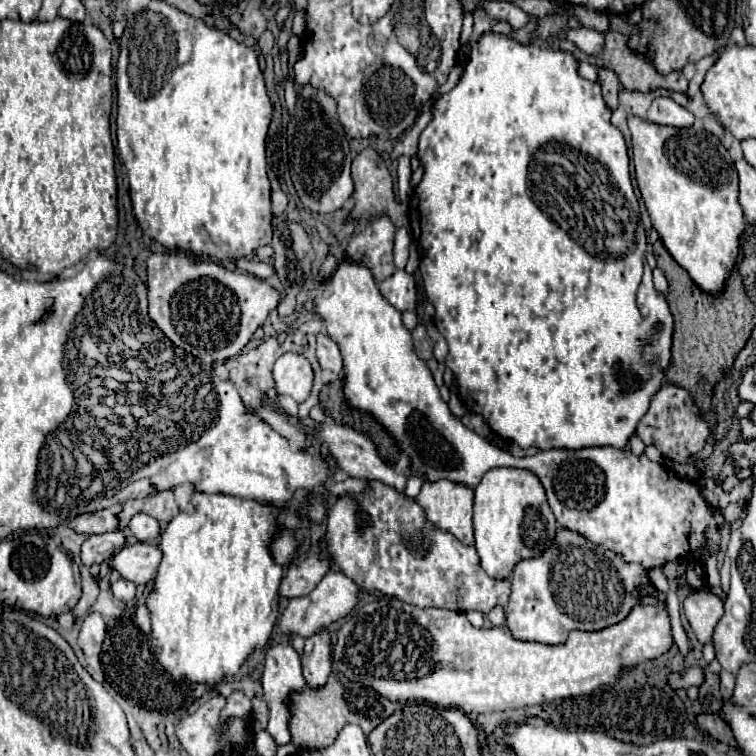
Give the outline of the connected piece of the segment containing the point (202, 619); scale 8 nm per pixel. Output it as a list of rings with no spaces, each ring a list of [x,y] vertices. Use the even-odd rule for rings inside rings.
[[[194,490],[192,494],[192,504],[194,504],[194,512],[180,512],[178,516],[174,516],[170,520],[170,524],[166,526],[166,530],[160,536],[160,550],[164,554],[156,580],[154,580],[154,588],[148,596],[148,610],[152,616],[152,636],[154,640],[160,644],[162,652],[156,654],[158,662],[176,678],[182,680],[192,680],[192,682],[206,682],[206,684],[216,684],[222,678],[230,678],[238,672],[238,668],[246,662],[246,658],[256,650],[262,648],[274,628],[274,622],[278,618],[278,604],[280,604],[280,582],[284,578],[284,568],[280,564],[274,562],[272,552],[270,552],[270,544],[272,540],[280,534],[280,530],[284,528],[284,520],[288,516],[288,512],[284,508],[278,508],[274,504],[268,502],[256,502],[256,500],[244,500],[244,498],[236,498],[236,496],[226,496],[226,494],[204,494],[200,490]]]

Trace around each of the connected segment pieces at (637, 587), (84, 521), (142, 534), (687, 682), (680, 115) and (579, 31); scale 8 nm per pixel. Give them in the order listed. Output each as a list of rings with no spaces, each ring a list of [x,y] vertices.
[[[560,528],[548,550],[514,566],[512,594],[504,608],[506,626],[514,638],[564,644],[570,630],[596,632],[622,622],[646,594],[656,592],[644,566],[628,564],[620,554],[600,546],[586,546],[586,542],[582,534]]]
[[[98,510],[90,514],[80,514],[68,520],[68,526],[76,534],[104,534],[116,528],[116,518],[110,510]]]
[[[136,514],[130,522],[130,532],[140,540],[140,542],[154,542],[160,536],[160,524],[156,518],[148,514]]]
[[[700,666],[688,668],[688,672],[684,672],[684,676],[672,676],[668,678],[668,682],[672,682],[672,688],[690,688],[690,686],[702,686],[704,684],[704,670]]]
[[[660,96],[652,102],[646,120],[656,122],[656,124],[666,124],[666,126],[676,126],[676,128],[686,128],[694,124],[694,114],[676,104],[668,96]]]
[[[568,28],[566,30],[566,38],[572,40],[578,48],[582,48],[582,52],[590,54],[590,56],[596,56],[600,54],[600,50],[604,48],[604,36],[598,32],[598,30],[592,30],[592,28]]]

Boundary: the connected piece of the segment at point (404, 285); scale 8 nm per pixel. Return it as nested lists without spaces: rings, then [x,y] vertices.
[[[396,270],[378,286],[382,296],[400,312],[416,308],[416,284],[406,270]]]

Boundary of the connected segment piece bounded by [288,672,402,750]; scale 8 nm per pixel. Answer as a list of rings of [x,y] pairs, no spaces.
[[[332,672],[322,688],[306,686],[304,690],[292,692],[288,696],[288,708],[290,708],[288,726],[292,734],[292,744],[300,750],[312,750],[316,746],[328,746],[328,742],[332,742],[340,726],[350,722],[358,724],[364,730],[364,734],[370,734],[384,720],[384,716],[390,716],[396,710],[400,710],[402,702],[382,700],[382,696],[372,688],[348,680],[342,672]]]

